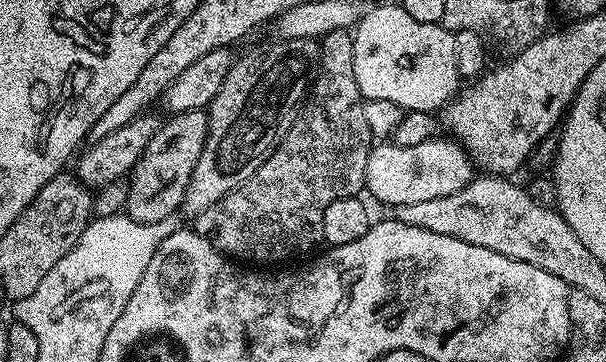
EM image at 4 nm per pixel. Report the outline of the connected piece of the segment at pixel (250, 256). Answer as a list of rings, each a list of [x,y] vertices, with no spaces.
[[[336,30],[320,39],[319,45],[321,71],[316,75],[303,103],[303,109],[293,121],[287,136],[283,136],[273,155],[248,180],[236,186],[230,194],[223,196],[215,204],[211,204],[211,208],[196,215],[197,234],[207,239],[221,254],[242,263],[285,264],[288,263],[285,262],[288,258],[307,253],[316,242],[322,241],[325,209],[335,204],[335,200],[356,198],[365,190],[367,160],[373,151],[375,139],[371,128],[367,128],[366,99],[355,80],[353,35],[347,30]]]

